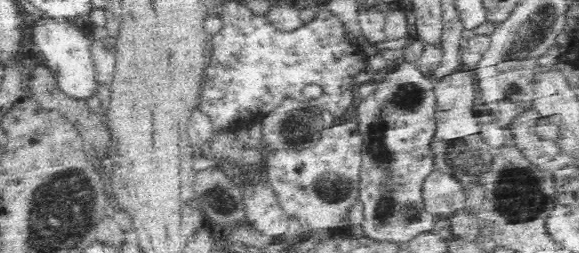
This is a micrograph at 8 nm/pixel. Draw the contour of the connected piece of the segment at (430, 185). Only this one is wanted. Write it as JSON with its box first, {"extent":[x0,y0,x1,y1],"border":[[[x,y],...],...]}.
{"extent":[422,169,466,220],"border":[[[433,169],[422,183],[425,209],[436,220],[451,220],[455,216],[455,211],[464,208],[466,203],[464,189],[460,179]]]}

